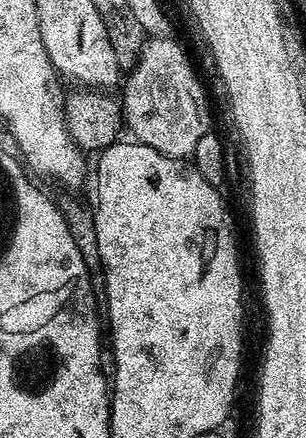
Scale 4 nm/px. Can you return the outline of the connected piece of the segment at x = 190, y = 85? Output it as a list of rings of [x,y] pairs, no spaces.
[[[176,37],[149,38],[141,48],[141,56],[137,65],[128,71],[125,82],[125,98],[123,97],[123,120],[132,137],[145,146],[155,148],[155,152],[163,152],[172,158],[188,159],[192,155],[195,144],[199,144],[199,136],[210,133],[209,102],[205,99],[205,90],[197,79],[197,70],[185,50],[176,42]]]

